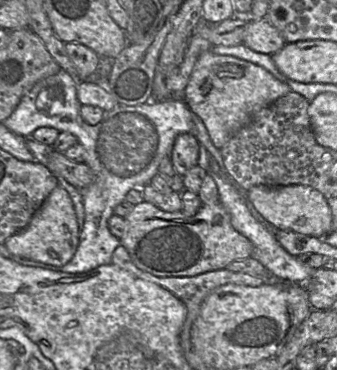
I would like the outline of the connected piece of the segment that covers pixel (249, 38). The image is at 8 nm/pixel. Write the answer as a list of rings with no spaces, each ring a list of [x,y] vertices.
[[[264,17],[247,22],[243,44],[253,51],[274,55],[285,46],[286,42],[269,19]]]

